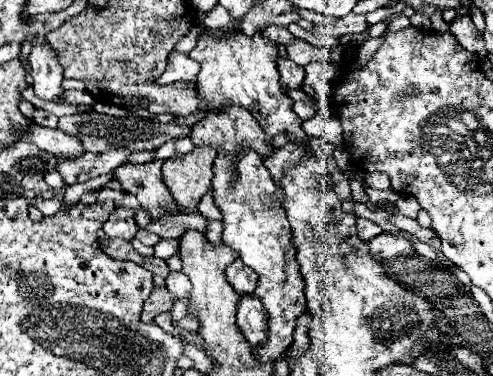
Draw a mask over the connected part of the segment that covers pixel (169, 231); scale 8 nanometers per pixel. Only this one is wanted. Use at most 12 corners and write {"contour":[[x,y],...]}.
{"contour":[[198,212],[168,216],[148,230],[160,238],[182,238],[188,230],[206,234]]}

